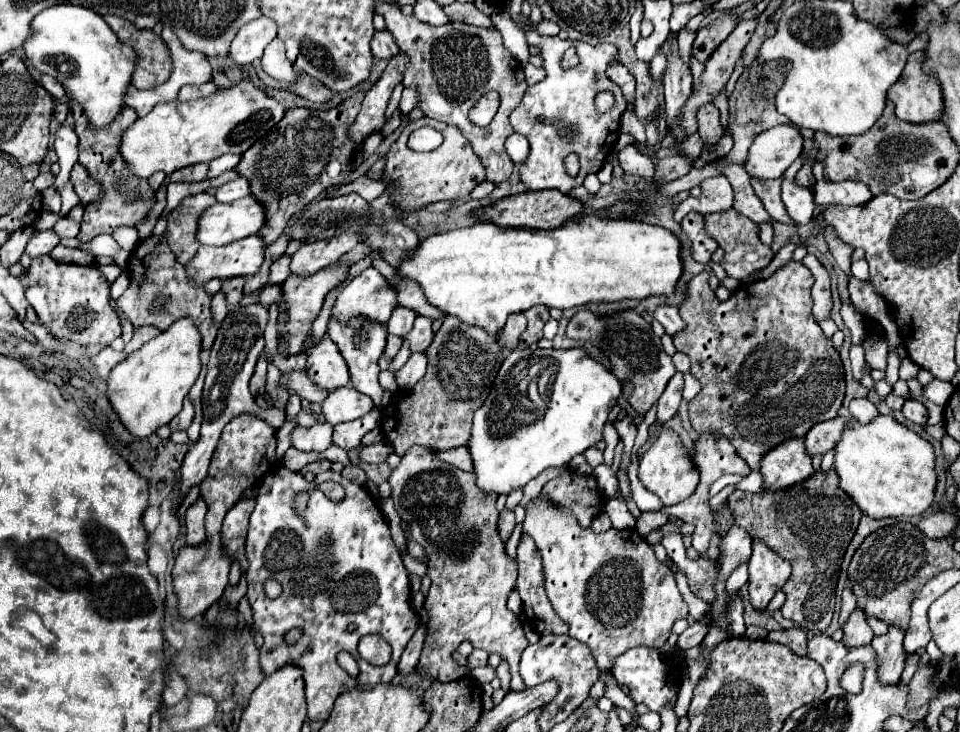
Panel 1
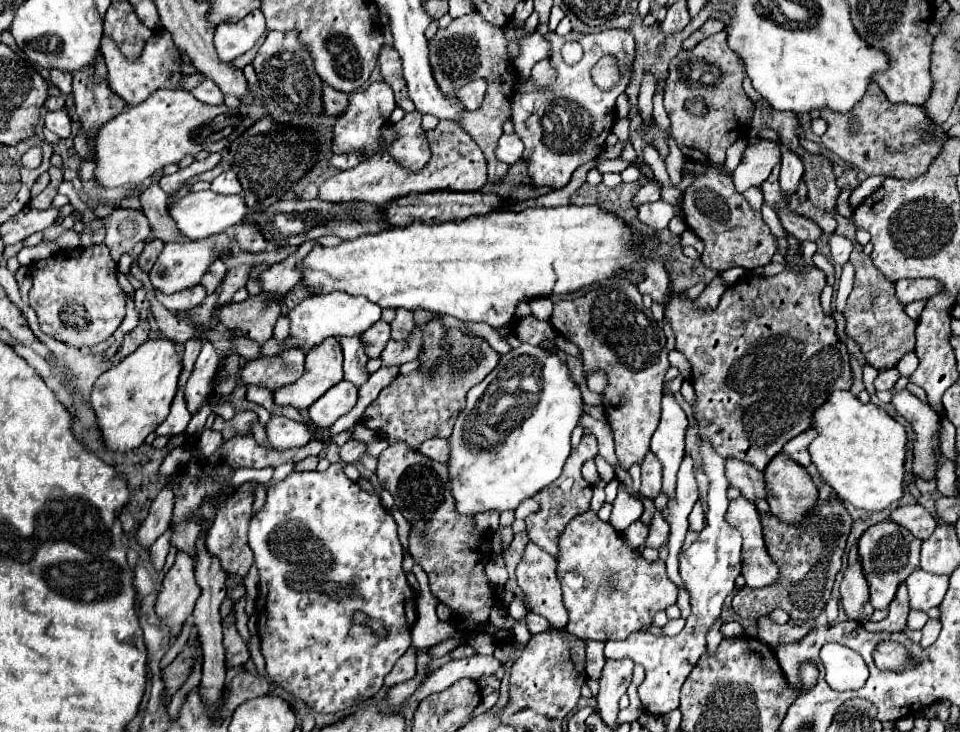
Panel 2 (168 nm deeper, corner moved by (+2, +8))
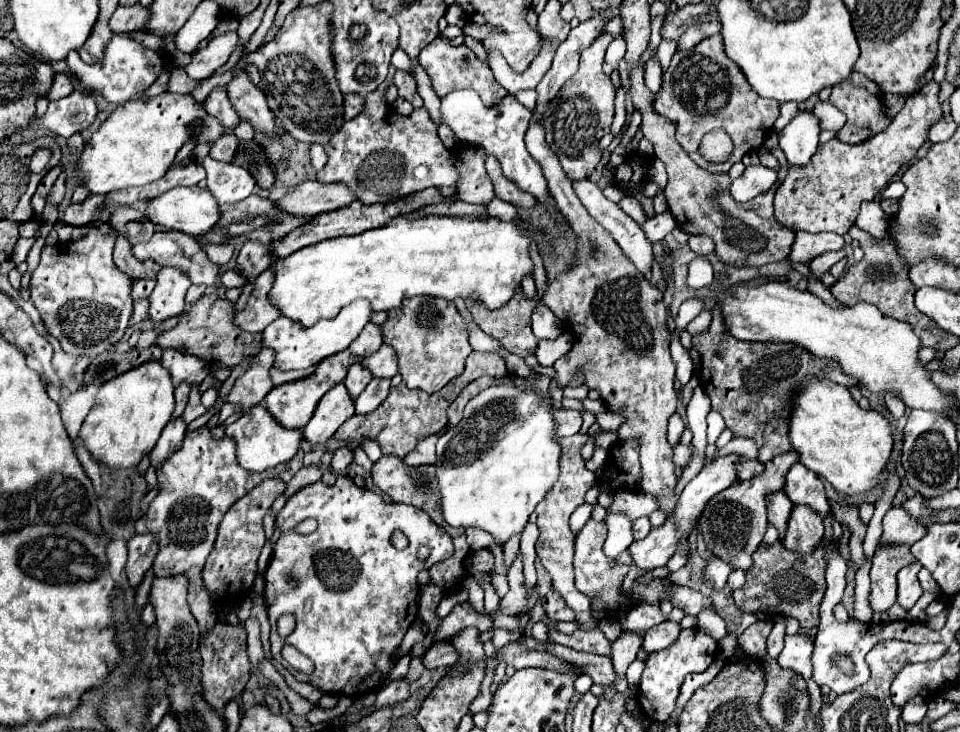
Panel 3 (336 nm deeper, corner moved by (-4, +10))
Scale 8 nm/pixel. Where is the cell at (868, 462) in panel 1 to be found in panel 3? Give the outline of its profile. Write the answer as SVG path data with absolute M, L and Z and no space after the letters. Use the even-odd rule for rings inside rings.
M813 379L799 387L789 435L791 445L801 453L801 463L827 479L843 497L857 497L875 489L893 451L893 433L885 413L861 409L845 385L827 379Z

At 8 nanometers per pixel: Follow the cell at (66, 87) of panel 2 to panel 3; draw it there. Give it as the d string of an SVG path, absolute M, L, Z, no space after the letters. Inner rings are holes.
M113 35L109 45L107 45L107 57L103 63L99 65L87 65L81 61L79 53L71 51L71 55L67 57L67 67L69 67L69 73L73 77L77 77L77 81L91 93L95 95L101 95L105 97L109 103L125 103L129 99L133 99L137 93L145 91L151 83L157 81L157 77L163 73L163 67L167 69L169 63L167 59L163 61L163 55L153 51L153 49L147 49L143 45L139 45L137 41L129 39L129 37L117 37Z

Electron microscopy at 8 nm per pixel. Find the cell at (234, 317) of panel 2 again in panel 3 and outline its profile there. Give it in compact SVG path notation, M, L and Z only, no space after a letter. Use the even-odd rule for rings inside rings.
M203 295L197 303L191 305L189 313L183 313L179 323L161 333L157 337L157 345L165 347L173 347L179 349L181 345L187 349L189 355L197 355L205 361L219 359L223 361L223 365L237 365L241 363L243 357L247 355L257 355L263 349L263 333L247 333L241 327L235 327L235 303L227 301L227 299L219 299L217 295Z

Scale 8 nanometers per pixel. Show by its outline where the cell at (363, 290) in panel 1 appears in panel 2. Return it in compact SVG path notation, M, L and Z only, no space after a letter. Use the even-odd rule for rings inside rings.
M329 293L329 295L313 295L303 299L299 305L289 309L287 313L291 329L285 339L287 347L297 349L313 349L315 345L323 343L327 337L355 337L361 335L365 329L369 329L373 323L381 319L381 307L373 305L365 297L349 297L347 293Z

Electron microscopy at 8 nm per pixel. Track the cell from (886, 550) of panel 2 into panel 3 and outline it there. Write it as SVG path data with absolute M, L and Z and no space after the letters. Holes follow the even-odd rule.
M911 545L877 547L873 555L873 567L871 567L871 609L873 611L887 611L895 603L897 599L895 579L899 569L917 561L909 553L909 549Z

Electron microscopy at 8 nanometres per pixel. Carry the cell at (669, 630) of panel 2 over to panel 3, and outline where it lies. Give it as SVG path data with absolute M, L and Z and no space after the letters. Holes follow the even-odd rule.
M663 621L655 627L651 627L645 635L645 641L643 641L643 649L647 653L653 653L653 651L661 651L663 647L669 647L671 643L675 643L675 639L679 637L681 633L681 625L675 623L675 621Z

